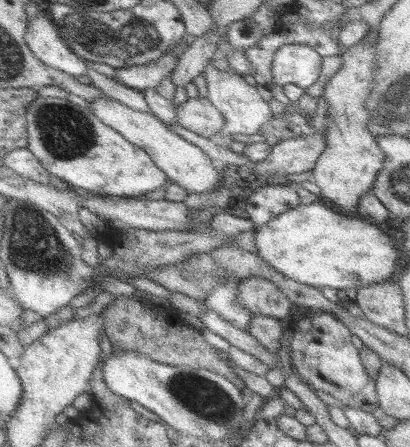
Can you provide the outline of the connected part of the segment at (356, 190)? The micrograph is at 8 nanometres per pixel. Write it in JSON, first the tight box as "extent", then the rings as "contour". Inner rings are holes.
{"extent":[311,37,383,216],"contour":[[[362,37],[360,42],[356,42],[352,47],[346,47],[341,57],[341,65],[338,71],[328,79],[326,86],[322,87],[322,97],[327,105],[326,111],[326,128],[324,128],[325,146],[322,153],[318,156],[315,164],[312,166],[311,172],[314,177],[314,185],[318,187],[320,200],[330,206],[332,210],[336,210],[340,214],[348,214],[350,216],[358,215],[358,200],[371,191],[372,182],[383,164],[383,153],[378,147],[376,135],[370,134],[366,130],[366,123],[373,122],[369,119],[364,101],[370,93],[372,87],[373,76],[373,51],[376,42],[364,42]]]}

